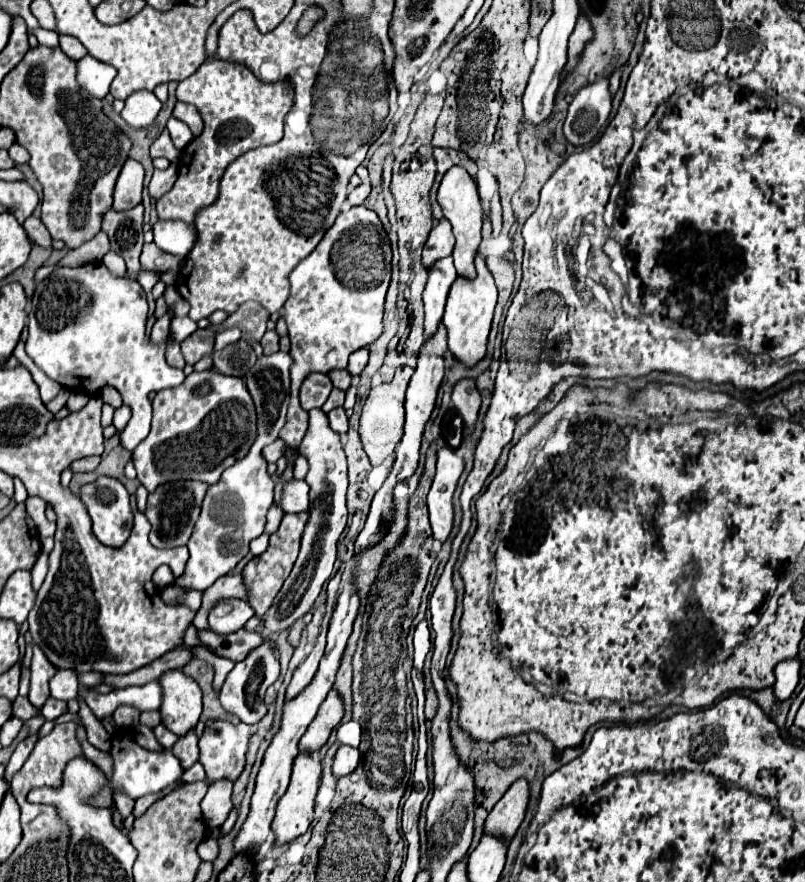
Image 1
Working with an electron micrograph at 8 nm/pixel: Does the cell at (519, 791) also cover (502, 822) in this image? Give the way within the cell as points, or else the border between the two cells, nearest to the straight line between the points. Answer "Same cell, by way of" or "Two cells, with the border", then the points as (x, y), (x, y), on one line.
Same cell, by way of (517, 808)

